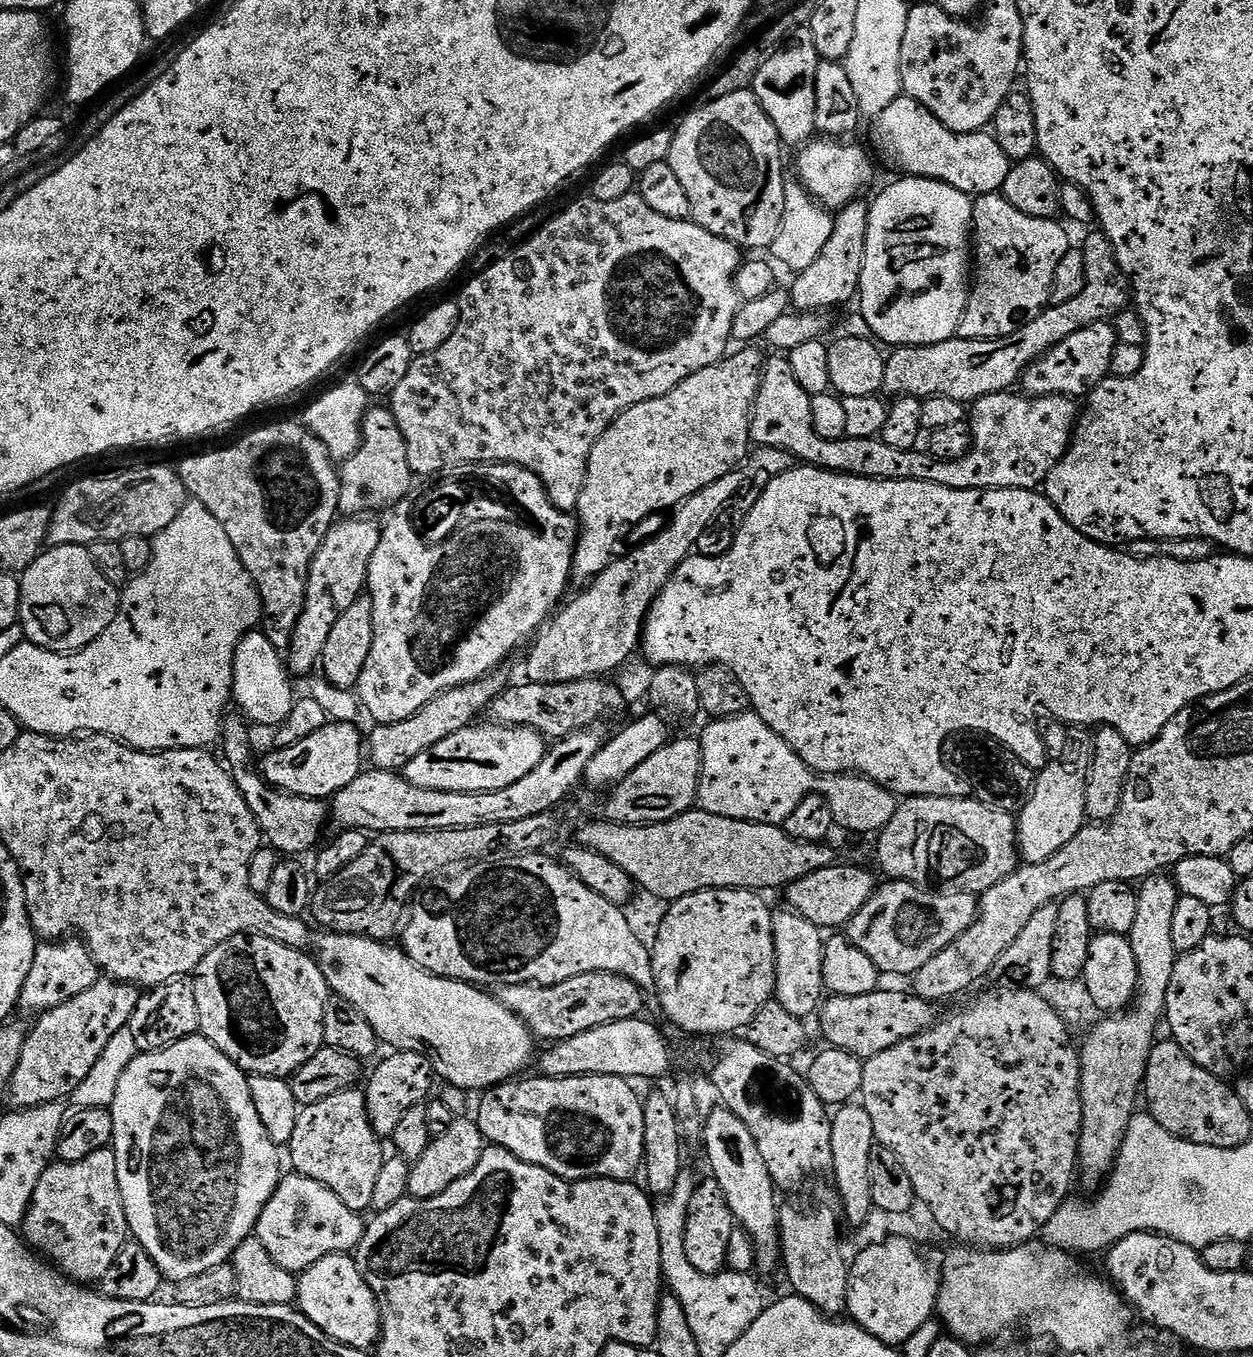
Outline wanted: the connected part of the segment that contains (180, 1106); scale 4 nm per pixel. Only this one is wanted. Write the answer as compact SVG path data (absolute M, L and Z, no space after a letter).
M199 1034L187 1036L157 1052L142 1052L126 1066L126 1074L118 1082L118 1090L114 1094L114 1102L110 1109L114 1118L114 1134L110 1145L118 1162L118 1190L122 1194L122 1202L126 1210L126 1222L131 1239L140 1244L150 1258L158 1266L161 1277L175 1282L192 1278L194 1274L205 1273L206 1270L214 1270L214 1266L222 1266L231 1261L236 1253L236 1247L253 1235L256 1231L256 1223L270 1198L276 1193L276 1188L282 1179L280 1172L281 1149L266 1134L266 1126L262 1126L262 1118L258 1118L258 1110L254 1110L254 1102L250 1098L250 1086L248 1076L238 1065L222 1050L218 1050L205 1036Z

